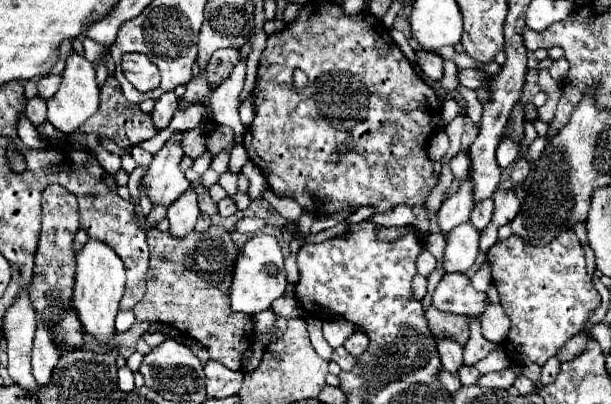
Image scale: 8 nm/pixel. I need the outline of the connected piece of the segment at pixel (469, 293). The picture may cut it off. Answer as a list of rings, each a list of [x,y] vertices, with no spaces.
[[[447,274],[433,294],[433,306],[451,314],[481,316],[485,312],[485,300],[487,296],[475,292],[471,280],[465,274]]]

